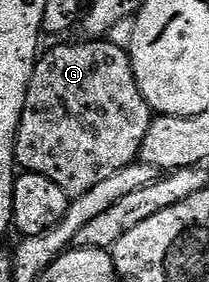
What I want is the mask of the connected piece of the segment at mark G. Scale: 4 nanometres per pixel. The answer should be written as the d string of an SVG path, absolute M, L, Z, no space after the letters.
M107 38L83 42L52 47L37 58L28 82L20 128L16 131L17 164L24 171L50 177L50 181L70 197L90 193L94 185L106 181L106 177L118 173L118 169L126 169L126 165L137 162L142 137L146 137L146 129L150 129L154 118L151 105L138 89L131 54L109 43Z

